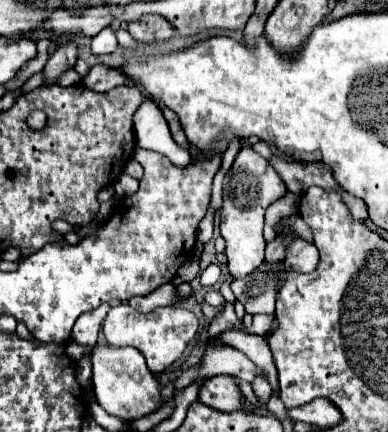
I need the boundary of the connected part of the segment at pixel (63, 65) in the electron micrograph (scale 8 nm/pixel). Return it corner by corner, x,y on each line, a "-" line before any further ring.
75,39
65,41
65,43
61,43
57,47
57,51
49,57
49,61
47,61
45,69
43,69
45,85
53,85
63,71
67,71
67,69
71,69
75,65
77,49
79,49
79,45
75,43

